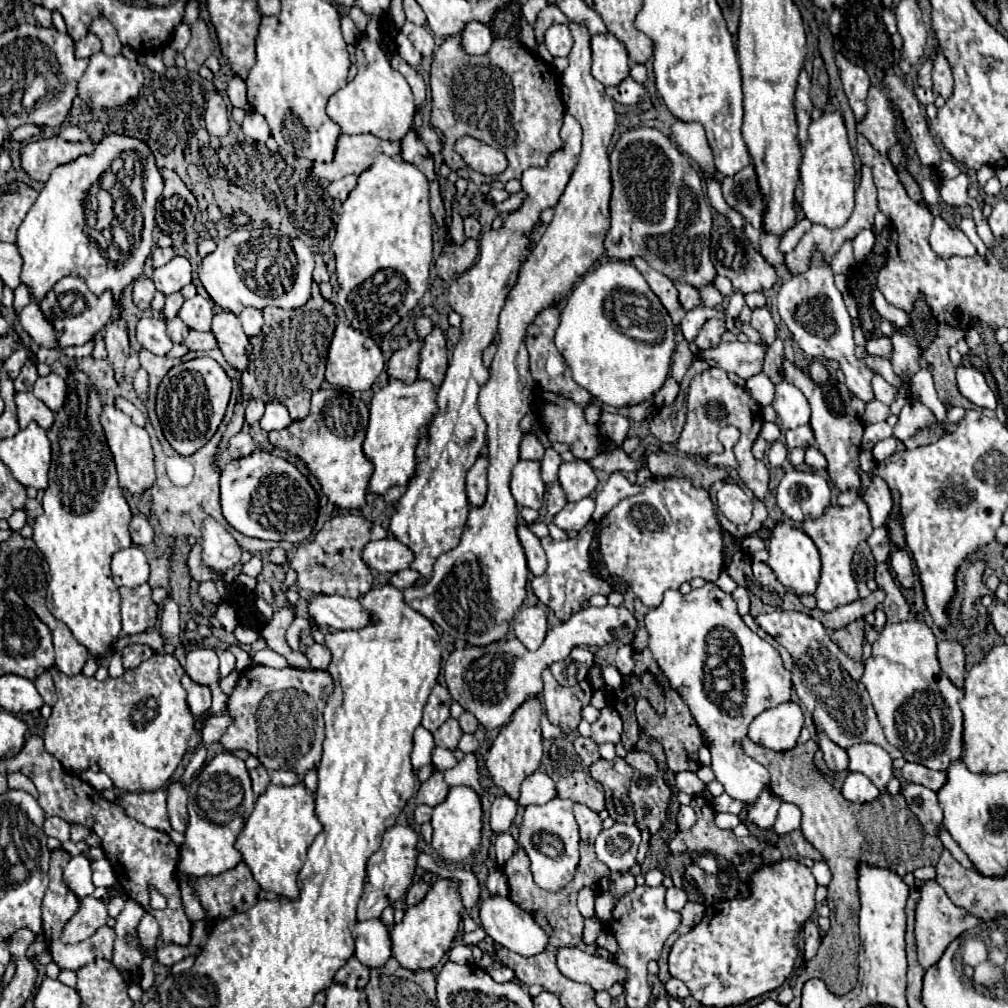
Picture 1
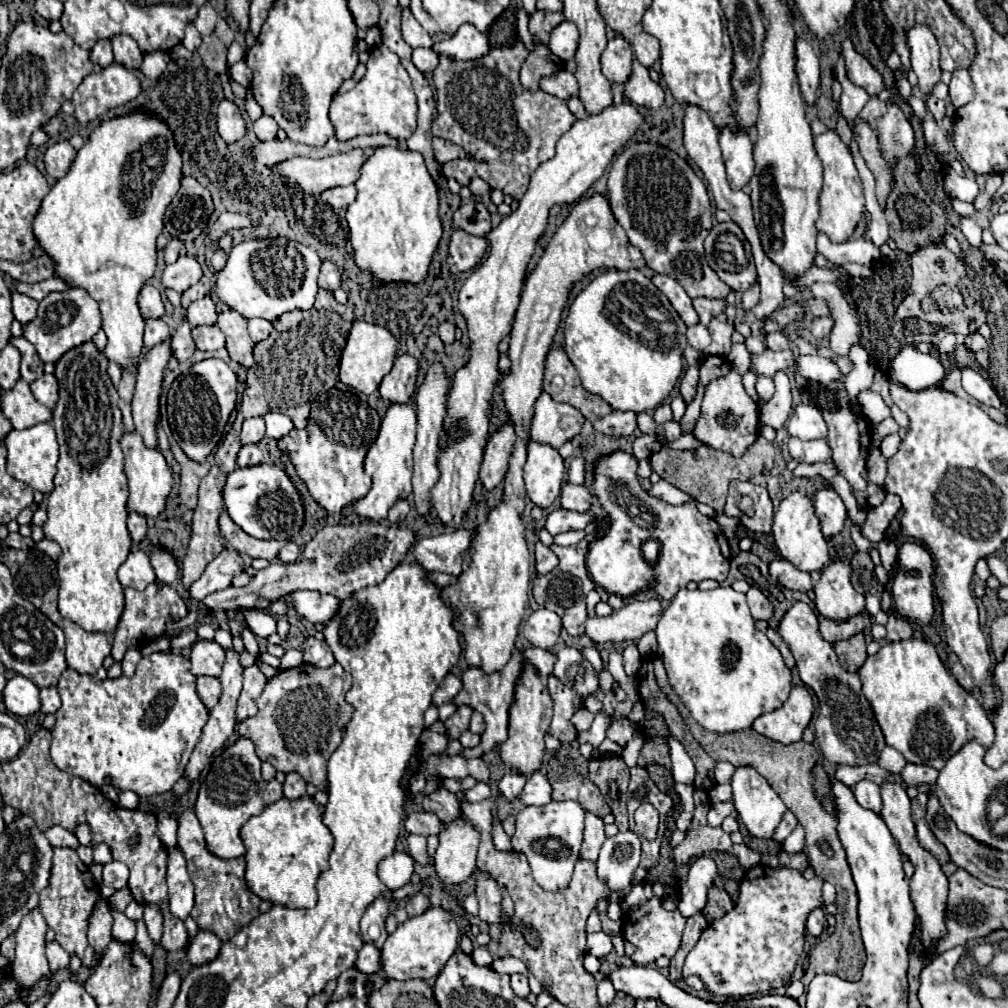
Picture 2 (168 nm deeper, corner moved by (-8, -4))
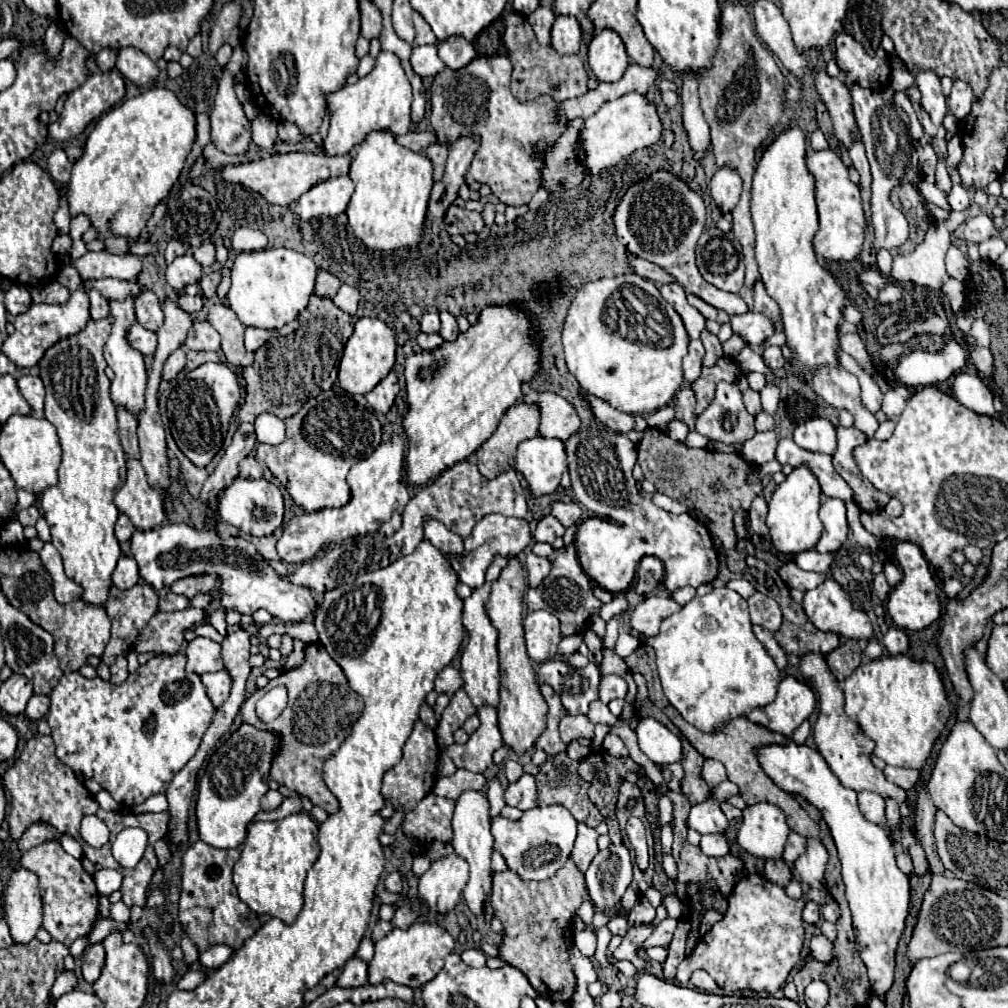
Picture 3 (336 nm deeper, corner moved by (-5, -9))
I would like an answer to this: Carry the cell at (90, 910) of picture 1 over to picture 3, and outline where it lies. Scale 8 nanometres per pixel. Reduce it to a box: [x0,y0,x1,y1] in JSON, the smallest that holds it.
[81,943,105,983]

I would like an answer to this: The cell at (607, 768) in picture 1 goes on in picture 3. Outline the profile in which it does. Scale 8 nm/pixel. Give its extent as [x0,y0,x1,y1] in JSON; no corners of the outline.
[579,751,641,845]

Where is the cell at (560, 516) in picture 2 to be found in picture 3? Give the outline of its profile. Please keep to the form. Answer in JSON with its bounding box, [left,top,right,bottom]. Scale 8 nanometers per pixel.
[535,515,565,543]

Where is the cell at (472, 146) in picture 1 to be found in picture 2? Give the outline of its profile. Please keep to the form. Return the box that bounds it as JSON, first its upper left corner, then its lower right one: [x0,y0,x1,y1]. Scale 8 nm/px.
[432,138,468,164]

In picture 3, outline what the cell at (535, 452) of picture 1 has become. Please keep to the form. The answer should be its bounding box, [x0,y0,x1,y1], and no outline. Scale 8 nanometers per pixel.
[523,383,581,441]

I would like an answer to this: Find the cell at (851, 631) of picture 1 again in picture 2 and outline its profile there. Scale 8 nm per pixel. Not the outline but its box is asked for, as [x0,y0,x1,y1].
[834,634,866,672]

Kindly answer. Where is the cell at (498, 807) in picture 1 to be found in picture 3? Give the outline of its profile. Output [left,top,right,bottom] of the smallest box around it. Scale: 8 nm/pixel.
[505,761,523,783]

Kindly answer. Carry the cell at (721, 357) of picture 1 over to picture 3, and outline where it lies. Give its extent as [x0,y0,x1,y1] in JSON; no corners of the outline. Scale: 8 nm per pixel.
[809,365,879,439]

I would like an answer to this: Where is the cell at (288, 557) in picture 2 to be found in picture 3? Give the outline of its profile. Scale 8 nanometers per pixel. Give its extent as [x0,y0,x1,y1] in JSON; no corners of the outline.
[277,437,409,565]

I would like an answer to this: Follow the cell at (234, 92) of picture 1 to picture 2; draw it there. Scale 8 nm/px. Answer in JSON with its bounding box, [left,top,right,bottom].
[228,60,252,100]

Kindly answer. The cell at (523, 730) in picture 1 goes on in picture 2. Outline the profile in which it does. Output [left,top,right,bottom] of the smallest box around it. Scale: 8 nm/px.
[500,668,552,776]

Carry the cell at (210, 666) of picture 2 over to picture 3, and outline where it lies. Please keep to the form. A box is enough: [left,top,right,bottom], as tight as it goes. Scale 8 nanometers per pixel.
[185,637,225,675]

